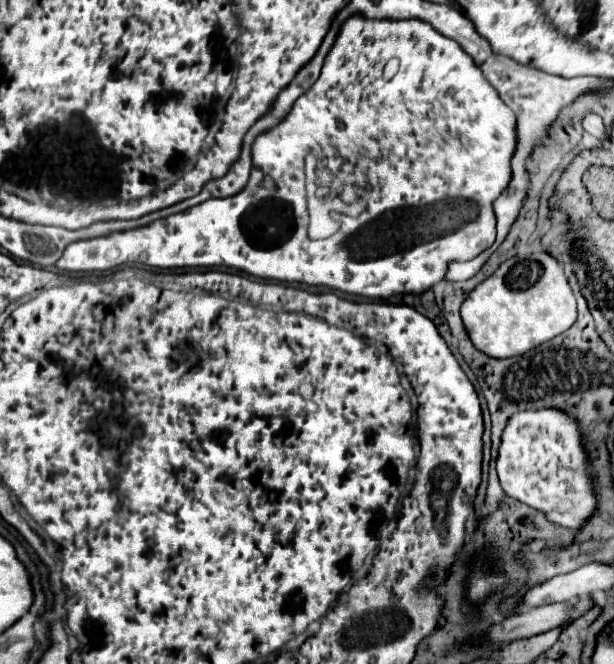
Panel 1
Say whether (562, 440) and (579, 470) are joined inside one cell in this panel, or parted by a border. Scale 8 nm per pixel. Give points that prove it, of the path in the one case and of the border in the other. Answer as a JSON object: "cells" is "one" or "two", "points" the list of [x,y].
{"cells":"one","points":[[576,456]]}

